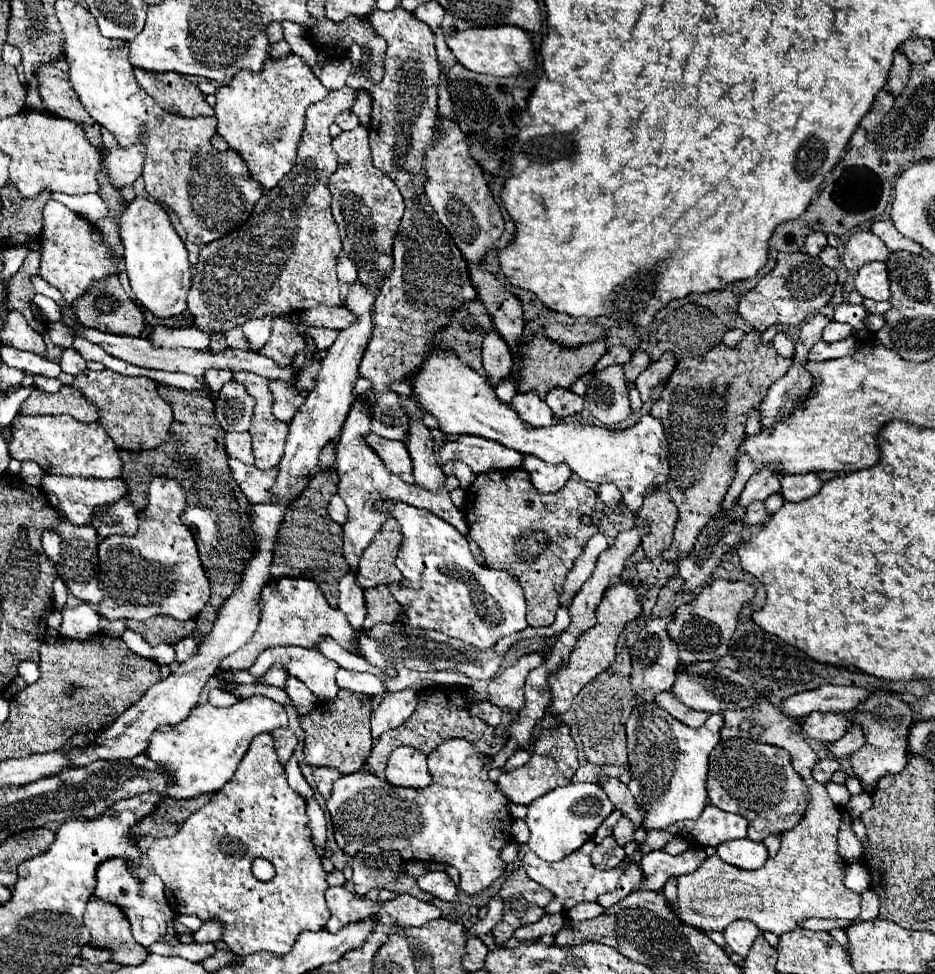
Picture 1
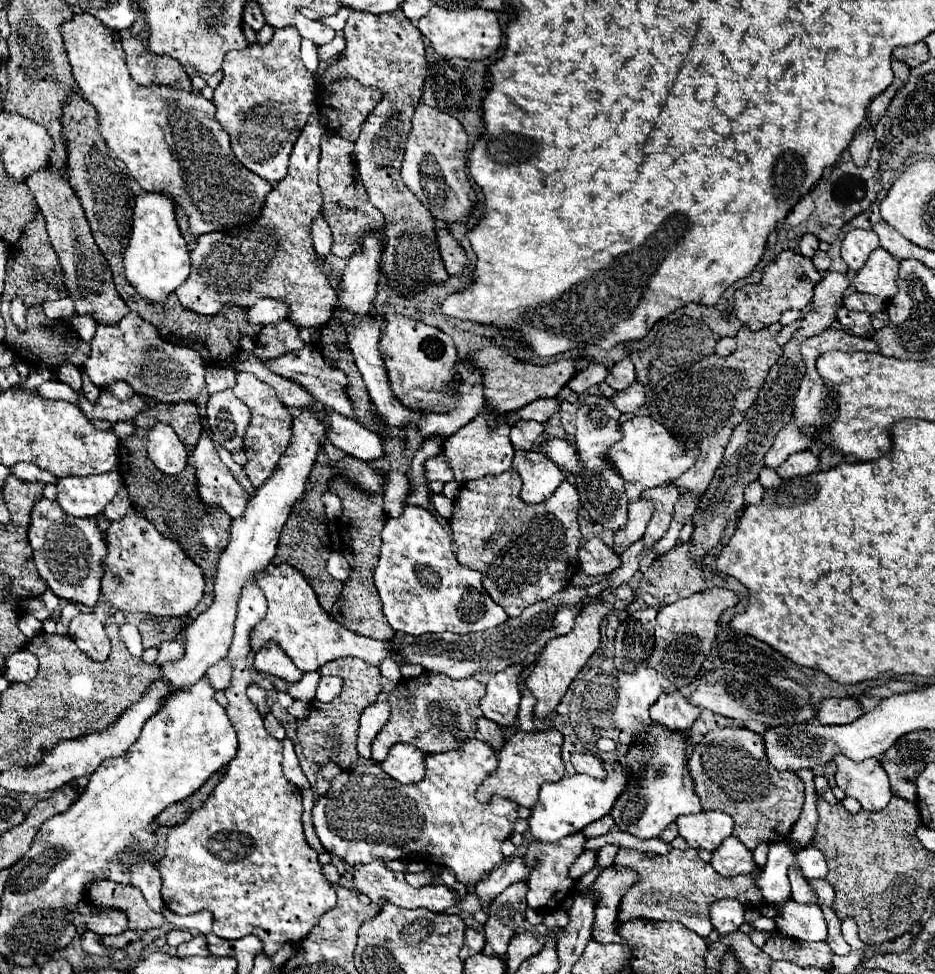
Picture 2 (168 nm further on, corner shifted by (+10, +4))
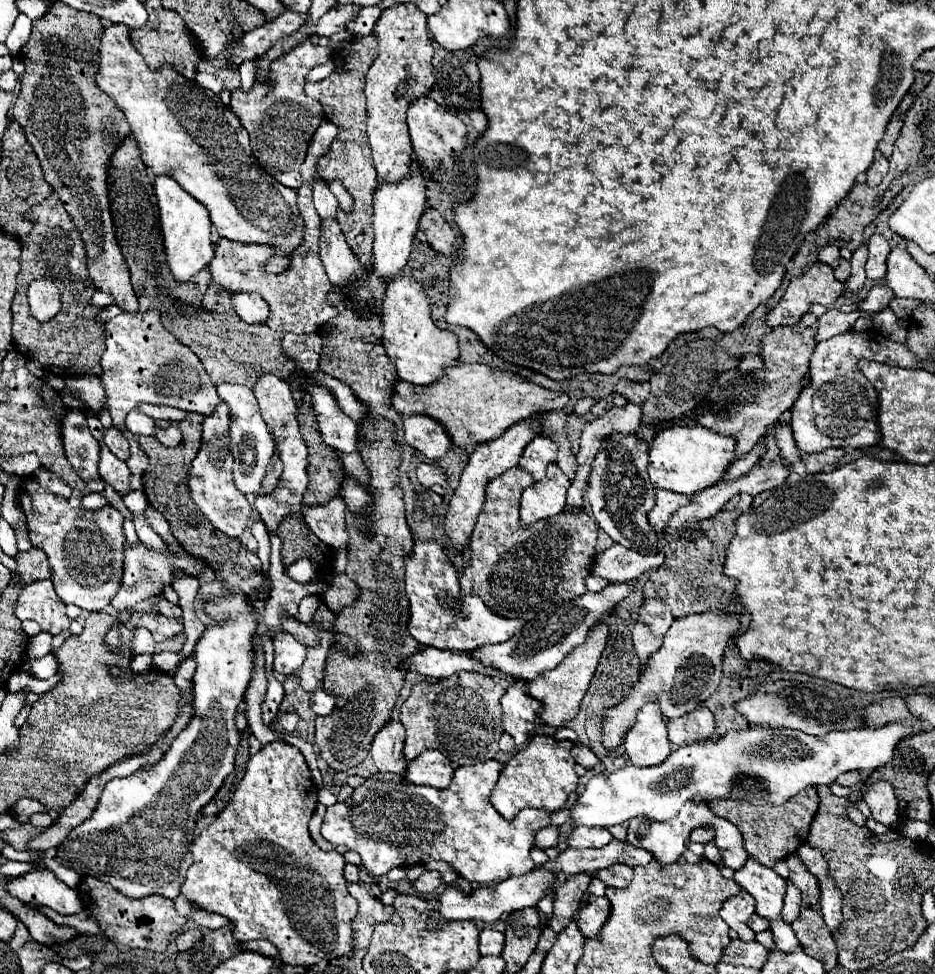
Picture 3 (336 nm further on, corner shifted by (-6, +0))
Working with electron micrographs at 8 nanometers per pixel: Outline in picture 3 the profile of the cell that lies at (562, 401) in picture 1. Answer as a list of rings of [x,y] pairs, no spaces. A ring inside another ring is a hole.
[[[532,415],[526,421],[520,421],[516,425],[512,425],[510,429],[504,431],[502,437],[482,443],[474,453],[472,459],[468,461],[462,477],[460,477],[460,485],[454,491],[452,499],[450,499],[450,507],[446,513],[446,521],[444,521],[444,533],[450,539],[450,545],[456,553],[464,553],[468,549],[468,541],[470,541],[470,533],[476,525],[476,515],[480,513],[480,507],[484,505],[484,489],[488,485],[488,481],[492,481],[492,477],[500,477],[500,473],[516,467],[524,447],[528,445],[528,441],[532,441],[538,433],[542,431],[542,425],[538,423],[538,415]]]

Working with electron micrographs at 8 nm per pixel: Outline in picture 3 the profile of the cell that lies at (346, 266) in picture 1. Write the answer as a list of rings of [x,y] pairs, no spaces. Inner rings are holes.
[[[316,177],[314,183],[314,207],[318,211],[318,215],[322,219],[332,219],[336,217],[336,209],[338,209],[338,201],[334,197],[334,193],[328,189],[326,181],[322,181],[320,177]]]

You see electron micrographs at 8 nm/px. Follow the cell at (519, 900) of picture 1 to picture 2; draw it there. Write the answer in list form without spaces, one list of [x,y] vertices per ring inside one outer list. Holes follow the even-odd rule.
[[[512,883],[504,893],[496,897],[496,903],[488,907],[488,921],[484,925],[484,953],[504,957],[508,941],[526,921],[526,883]]]

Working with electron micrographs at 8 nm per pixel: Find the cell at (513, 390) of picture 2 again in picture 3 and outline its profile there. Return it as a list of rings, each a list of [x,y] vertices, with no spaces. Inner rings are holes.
[[[448,365],[444,377],[432,385],[412,385],[398,381],[392,387],[392,409],[400,415],[428,415],[436,419],[452,439],[454,447],[466,447],[470,443],[486,443],[498,439],[508,427],[520,423],[530,413],[558,411],[568,405],[566,393],[556,393],[528,381],[522,381],[514,373],[502,373],[488,365]]]

